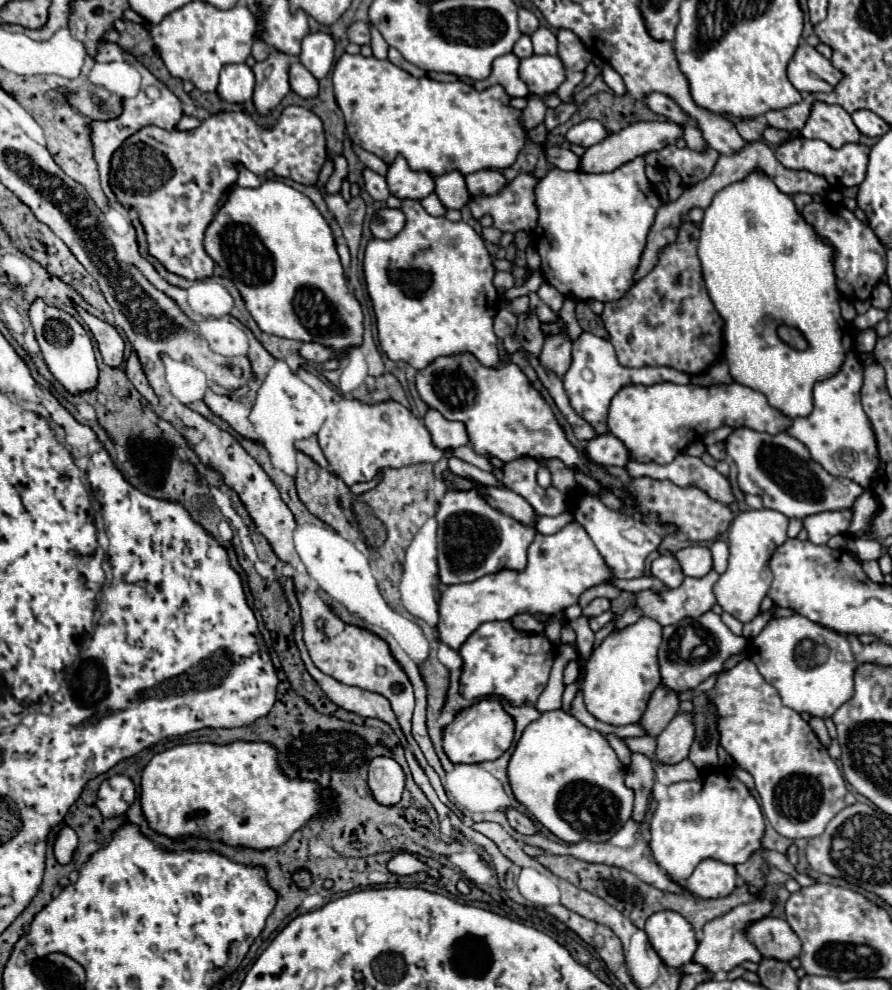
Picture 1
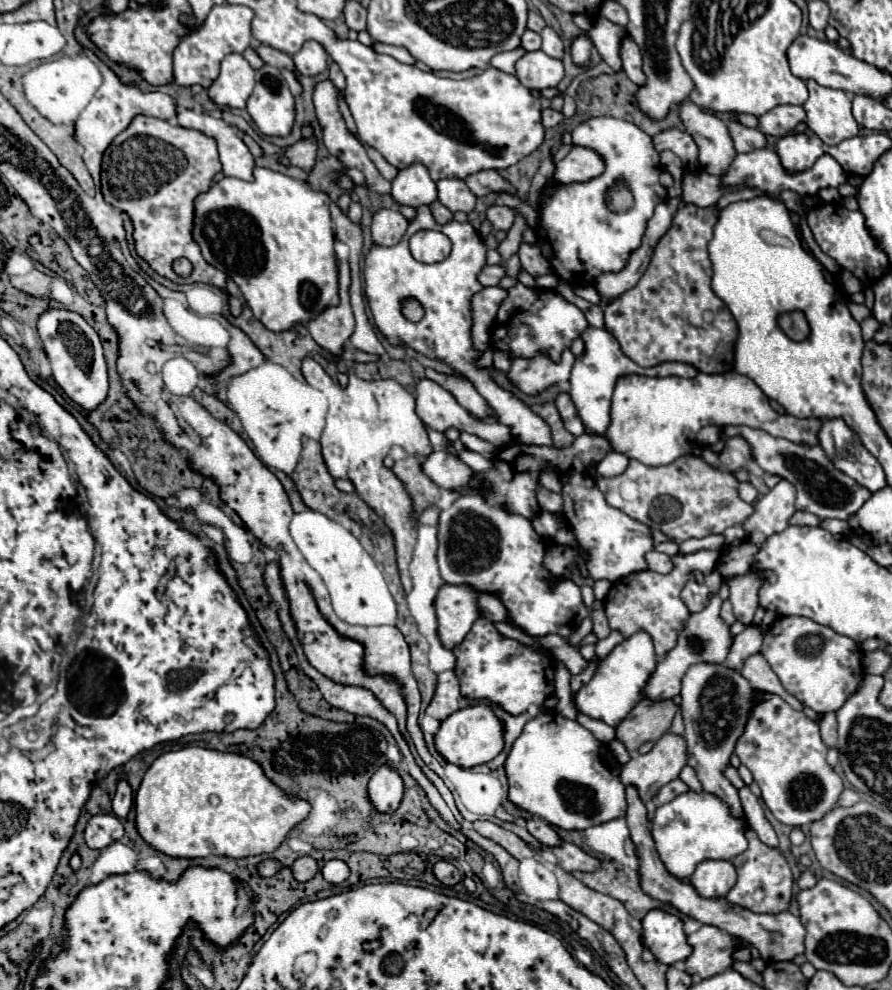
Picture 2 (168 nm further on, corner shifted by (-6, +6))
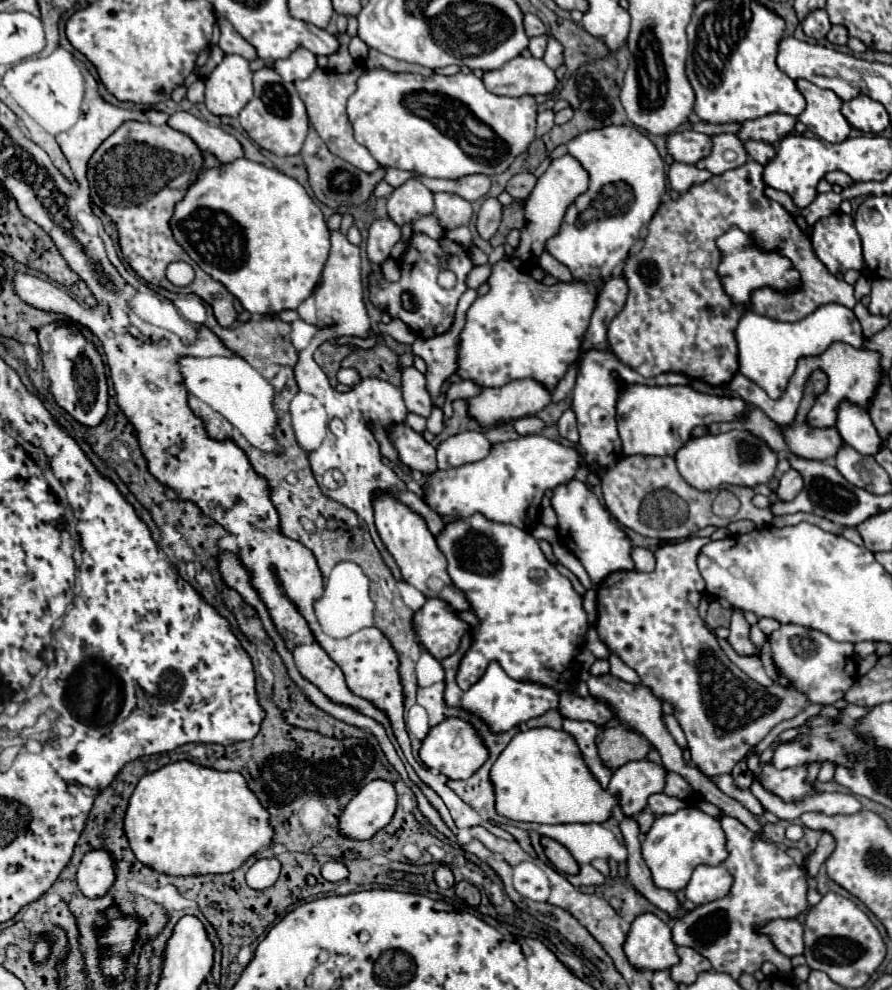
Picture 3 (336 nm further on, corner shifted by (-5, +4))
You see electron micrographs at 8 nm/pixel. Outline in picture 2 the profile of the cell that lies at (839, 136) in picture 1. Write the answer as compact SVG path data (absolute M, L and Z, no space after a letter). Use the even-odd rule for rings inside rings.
M806 82L810 98L804 102L806 124L824 144L840 144L846 138L858 136L858 122L852 116L852 98L834 88Z

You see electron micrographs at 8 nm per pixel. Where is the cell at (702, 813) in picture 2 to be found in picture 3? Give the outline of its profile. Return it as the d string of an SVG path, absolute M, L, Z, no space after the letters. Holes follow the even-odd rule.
M695 806L683 808L675 814L655 818L651 830L645 834L645 840L641 844L641 854L653 874L655 886L665 888L669 892L677 892L687 886L695 866L719 866L725 860L725 832L719 820L707 816L703 810Z

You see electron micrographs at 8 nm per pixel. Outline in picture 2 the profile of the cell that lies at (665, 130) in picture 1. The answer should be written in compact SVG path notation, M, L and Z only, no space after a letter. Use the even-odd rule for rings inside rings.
M574 146L572 152L556 164L556 172L552 176L554 182L570 184L570 182L586 182L604 172L606 164L602 156L590 148Z

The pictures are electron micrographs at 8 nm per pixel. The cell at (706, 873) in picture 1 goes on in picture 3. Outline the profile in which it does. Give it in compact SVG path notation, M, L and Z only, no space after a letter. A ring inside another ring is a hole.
M723 864L697 866L685 888L685 896L695 906L701 906L701 904L725 898L731 890L731 884L733 884L733 878Z

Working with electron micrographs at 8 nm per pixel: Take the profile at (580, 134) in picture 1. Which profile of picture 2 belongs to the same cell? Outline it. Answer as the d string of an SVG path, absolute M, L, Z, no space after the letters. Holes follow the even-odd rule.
M590 118L582 124L578 124L572 130L572 142L576 146L586 146L602 154L606 162L604 174L598 178L592 178L588 182L571 183L569 185L549 183L543 189L542 204L540 204L540 222L536 228L538 234L538 246L542 250L542 256L554 266L556 276L560 280L568 280L568 284L594 284L600 274L606 272L620 272L630 260L630 254L640 248L642 236L646 232L646 224L654 214L654 208L658 202L664 202L668 198L666 188L660 184L660 158L658 152L652 146L652 138L636 128L632 122L618 120L618 118ZM616 190L628 192L628 202L614 202L612 192Z

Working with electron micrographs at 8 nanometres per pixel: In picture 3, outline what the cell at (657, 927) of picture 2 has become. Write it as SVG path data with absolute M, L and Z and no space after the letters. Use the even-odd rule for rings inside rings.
M641 914L631 922L623 950L633 968L669 970L679 962L669 926L655 914Z

